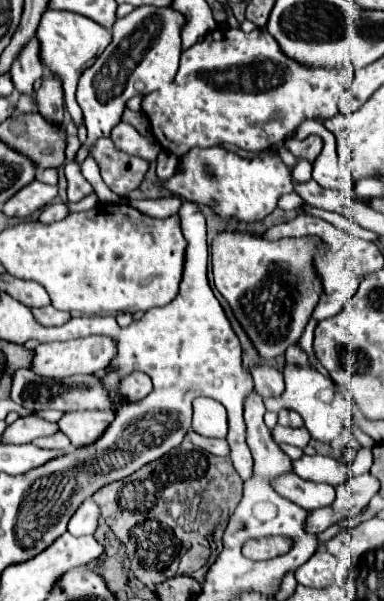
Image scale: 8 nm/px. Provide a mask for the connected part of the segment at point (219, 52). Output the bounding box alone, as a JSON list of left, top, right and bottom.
[142,29,354,155]

